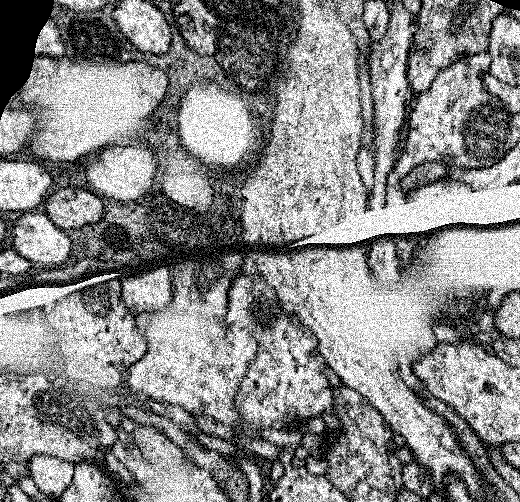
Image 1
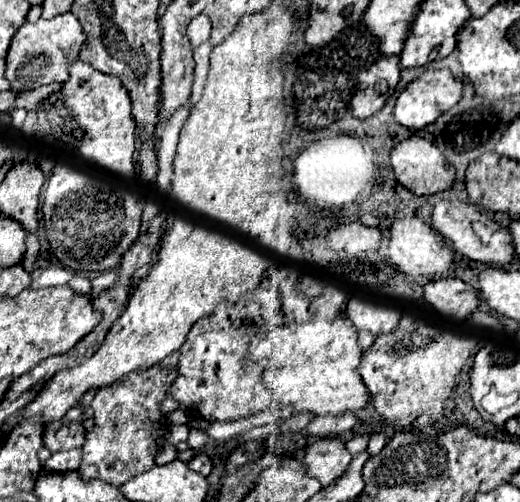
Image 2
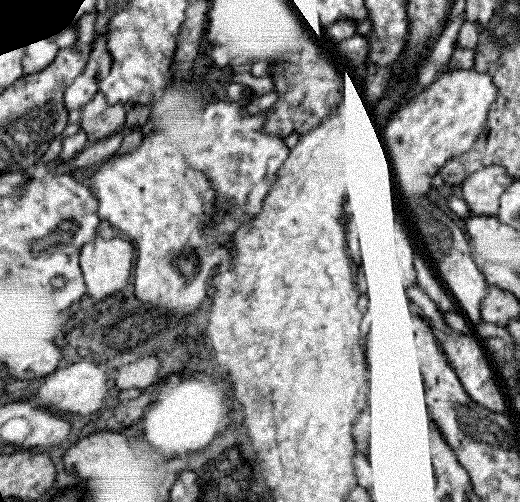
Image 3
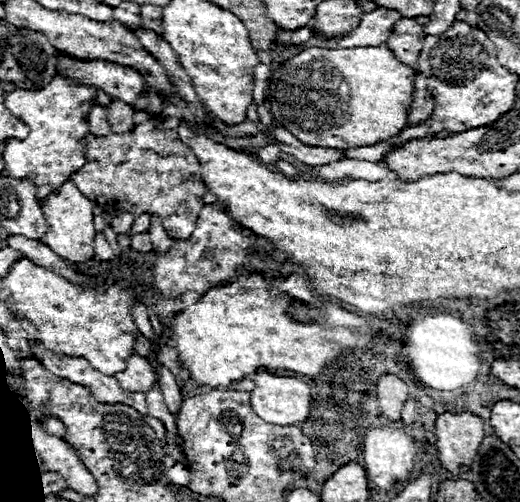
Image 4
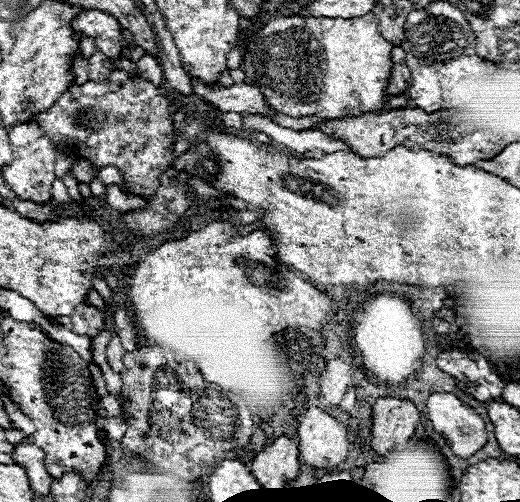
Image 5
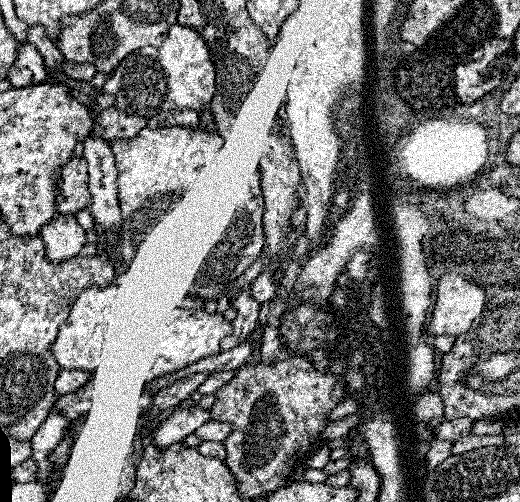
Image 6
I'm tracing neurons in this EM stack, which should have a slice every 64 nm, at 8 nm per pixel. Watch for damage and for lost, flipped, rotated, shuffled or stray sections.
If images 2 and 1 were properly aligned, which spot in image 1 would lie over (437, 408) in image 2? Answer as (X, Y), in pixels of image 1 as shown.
(62, 365)

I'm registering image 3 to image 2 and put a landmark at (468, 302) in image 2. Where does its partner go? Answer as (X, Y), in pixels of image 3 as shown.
(20, 361)

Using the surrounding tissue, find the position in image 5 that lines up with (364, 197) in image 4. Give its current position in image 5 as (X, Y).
(327, 170)

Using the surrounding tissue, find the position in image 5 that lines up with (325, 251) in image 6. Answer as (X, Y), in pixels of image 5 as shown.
(281, 182)

